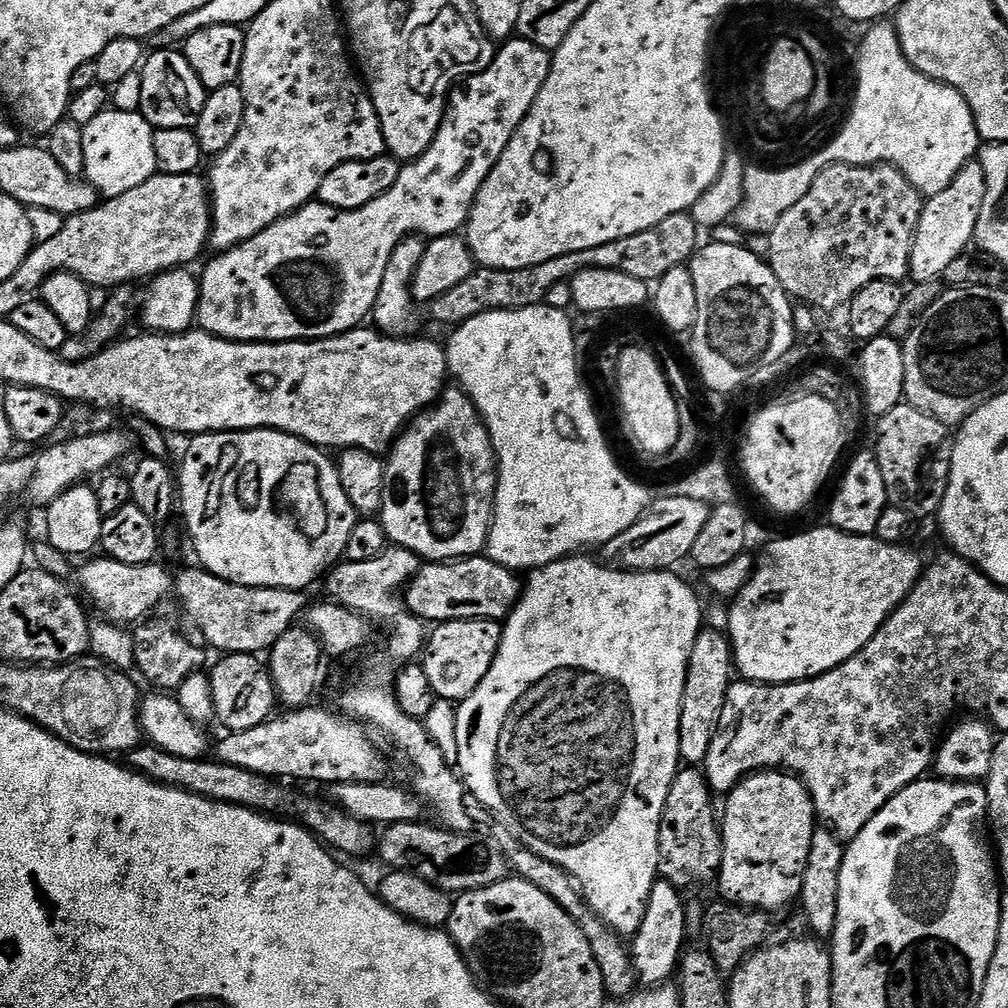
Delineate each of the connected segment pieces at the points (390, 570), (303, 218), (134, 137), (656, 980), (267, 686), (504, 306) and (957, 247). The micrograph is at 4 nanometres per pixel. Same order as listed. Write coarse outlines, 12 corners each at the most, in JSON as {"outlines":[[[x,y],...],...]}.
{"outlines":[[[388,546],[372,561],[337,563],[329,597],[388,627],[388,656],[415,661],[425,621],[409,612],[421,567]],[[519,38],[374,202],[309,202],[199,277],[238,344],[369,319],[395,248],[459,233],[546,86]],[[102,111],[83,127],[83,179],[101,197],[158,169],[141,112]],[[681,889],[650,890],[630,955],[639,981],[675,975],[688,932]],[[229,653],[209,671],[217,721],[241,732],[278,706],[269,667]],[[679,212],[638,234],[522,270],[480,268],[431,301],[459,326],[543,304],[582,270],[659,282],[698,251]],[[978,162],[927,197],[910,276],[931,284],[969,251],[986,198]]]}

